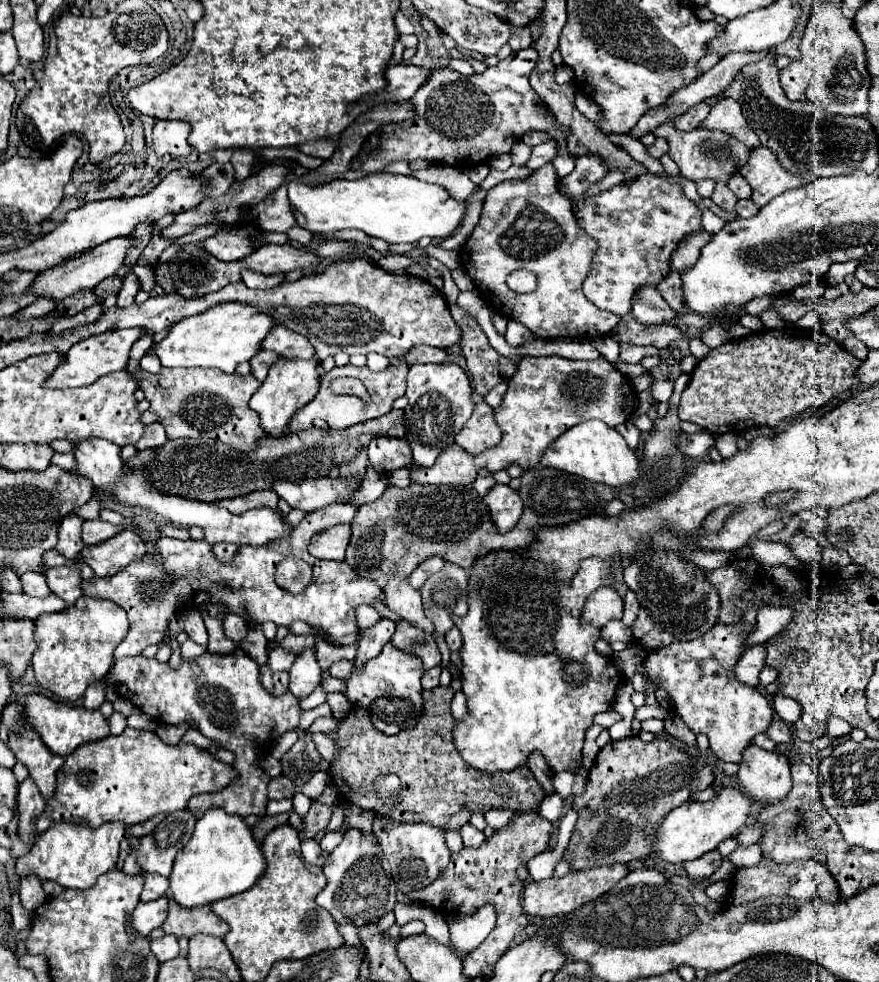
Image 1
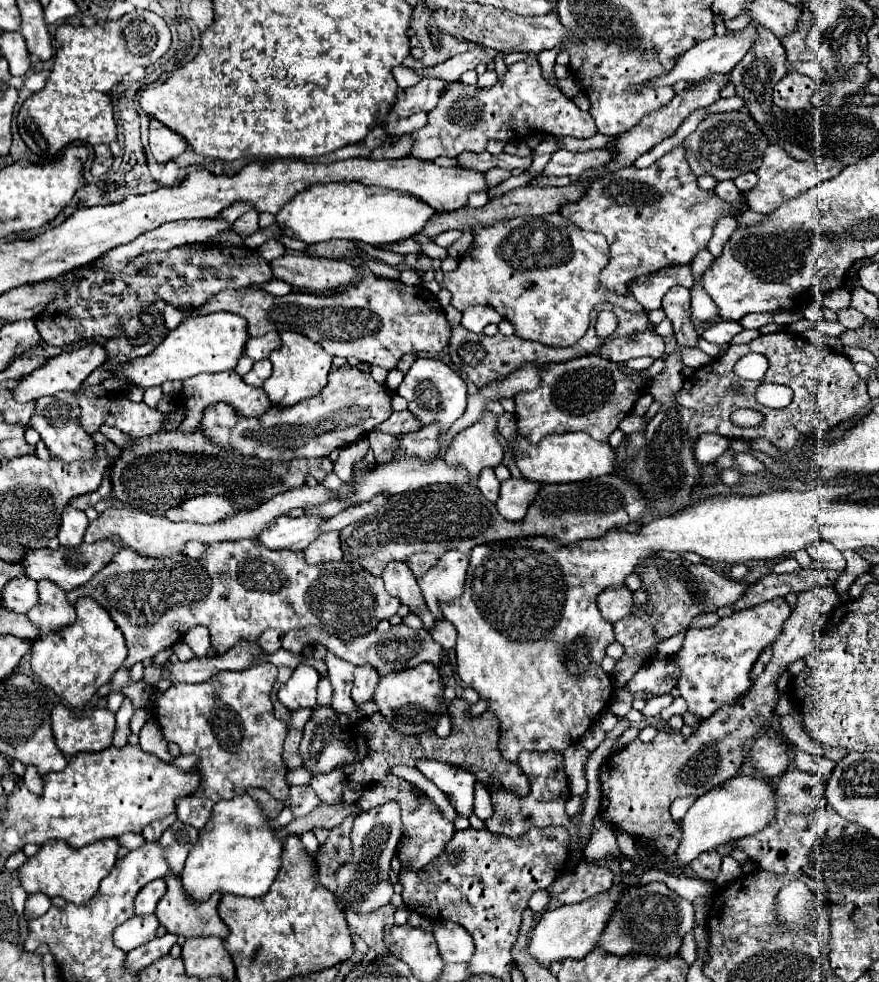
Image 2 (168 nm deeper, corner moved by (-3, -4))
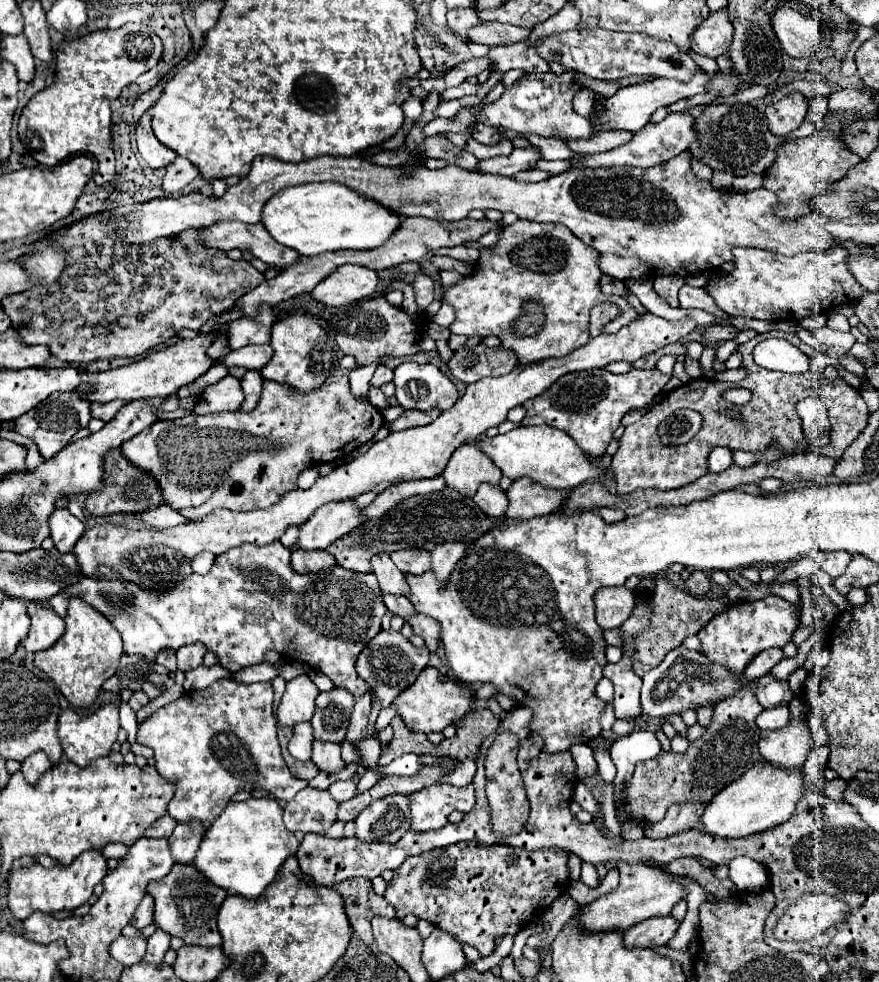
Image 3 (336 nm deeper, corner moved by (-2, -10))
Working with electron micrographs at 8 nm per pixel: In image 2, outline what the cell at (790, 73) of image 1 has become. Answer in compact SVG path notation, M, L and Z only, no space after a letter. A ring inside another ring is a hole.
M789 72L773 88L773 104L783 110L803 110L811 104L811 94L817 90L813 78L799 72Z

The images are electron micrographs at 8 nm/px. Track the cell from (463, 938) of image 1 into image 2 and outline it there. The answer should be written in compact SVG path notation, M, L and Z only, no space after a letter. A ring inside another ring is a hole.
M437 920L433 928L433 936L437 942L439 956L445 958L445 962L469 962L475 946L467 930L459 924L453 924L449 920Z

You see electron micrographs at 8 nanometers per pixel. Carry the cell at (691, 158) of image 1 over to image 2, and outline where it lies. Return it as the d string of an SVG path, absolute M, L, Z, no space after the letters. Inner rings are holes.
M731 110L713 114L703 120L697 130L683 140L683 146L687 152L687 162L695 176L709 174L717 180L733 180L735 176L743 172L755 172L761 166L761 158L769 142L747 110Z

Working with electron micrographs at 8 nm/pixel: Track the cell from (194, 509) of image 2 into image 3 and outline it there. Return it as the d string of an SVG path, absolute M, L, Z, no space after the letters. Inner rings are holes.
M160 506L160 508L152 508L150 512L142 512L138 514L140 520L144 520L148 526L152 528L168 528L168 526L178 526L188 522L182 514L178 514L172 506Z

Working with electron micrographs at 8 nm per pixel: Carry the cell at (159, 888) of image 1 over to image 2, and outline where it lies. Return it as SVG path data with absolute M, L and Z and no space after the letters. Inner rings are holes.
M161 878L149 882L135 898L135 914L153 914L157 902L161 900L161 896L165 894L165 882Z

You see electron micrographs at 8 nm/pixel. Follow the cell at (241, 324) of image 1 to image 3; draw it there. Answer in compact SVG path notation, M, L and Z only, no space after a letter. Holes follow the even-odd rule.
M198 334L196 338L180 338L176 344L166 346L164 350L150 352L146 358L132 362L128 366L106 370L96 374L96 382L92 384L92 392L88 394L90 402L110 402L110 400L144 400L144 398L168 398L172 392L176 392L180 386L194 382L198 376L206 374L212 366L220 364L220 360L212 360L206 350L212 344L214 334Z

